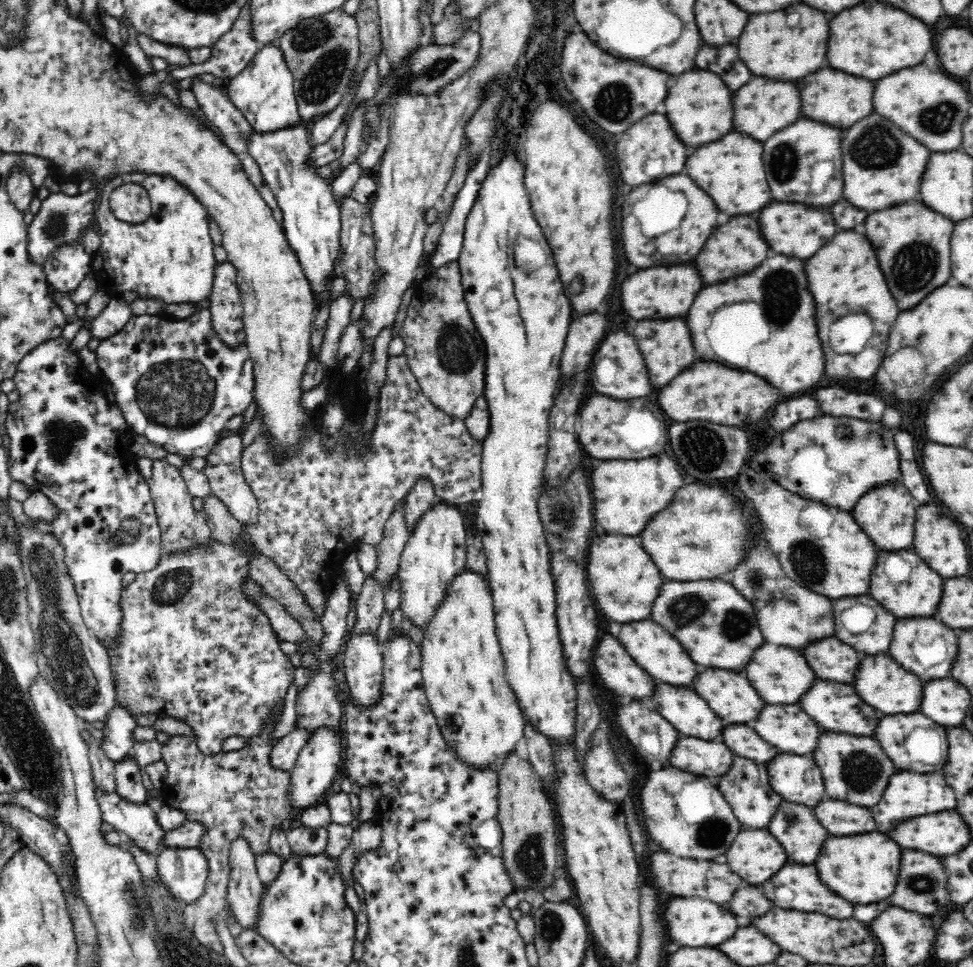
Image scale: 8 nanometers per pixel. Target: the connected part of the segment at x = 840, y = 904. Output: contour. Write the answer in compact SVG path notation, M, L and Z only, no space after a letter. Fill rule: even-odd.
M786 866L782 868L782 872L778 872L778 876L774 876L774 880L770 880L764 886L764 894L782 908L792 908L792 910L800 910L800 912L822 912L828 916L838 916L838 918L846 918L852 916L854 904L844 900L842 896L838 896L836 892L832 892L822 880L820 874L816 870L816 866Z

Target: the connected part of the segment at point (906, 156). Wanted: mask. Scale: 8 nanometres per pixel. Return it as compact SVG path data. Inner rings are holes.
M870 114L858 120L851 127L848 127L846 138L842 142L842 152L844 152L844 196L858 208L874 212L885 208L890 208L894 204L902 204L908 200L920 200L922 176L926 172L926 166L933 152L922 144L917 137L908 134L904 129L898 127L896 123L890 122L886 116L880 114Z

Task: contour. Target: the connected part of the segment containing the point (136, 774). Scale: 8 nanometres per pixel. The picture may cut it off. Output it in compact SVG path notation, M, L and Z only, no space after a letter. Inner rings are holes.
M132 752L114 763L114 775L119 796L132 803L147 803L147 778Z

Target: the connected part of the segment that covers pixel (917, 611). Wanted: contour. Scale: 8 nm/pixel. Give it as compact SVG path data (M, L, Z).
M880 552L878 554L878 564L874 568L874 576L872 576L872 588L870 588L870 594L882 604L886 606L892 614L896 614L898 618L932 618L936 612L938 612L938 606L940 606L940 600L942 600L942 592L944 592L944 578L940 578L930 566L924 564L924 560L916 554L916 552L898 552L902 554L910 564L912 564L912 578L910 582L904 582L904 584L890 584L882 566L884 566L884 558L886 558L888 552Z

